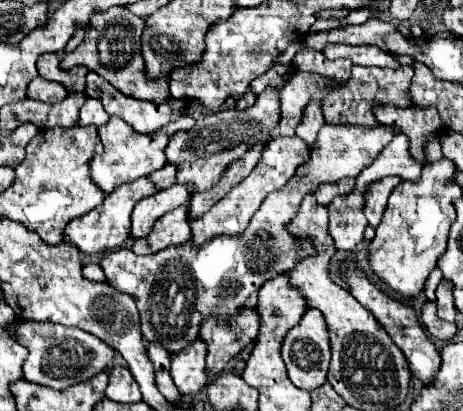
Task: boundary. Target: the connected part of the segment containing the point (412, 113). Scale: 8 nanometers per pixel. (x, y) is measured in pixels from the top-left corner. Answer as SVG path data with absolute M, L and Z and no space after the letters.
M377 107L375 117L383 125L397 127L411 139L411 155L417 161L425 161L423 155L423 143L429 133L441 133L443 125L439 119L439 113L435 109L421 109L421 107Z

